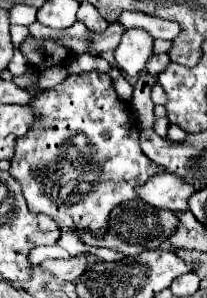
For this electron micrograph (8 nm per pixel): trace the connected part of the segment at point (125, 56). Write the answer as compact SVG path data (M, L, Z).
M140 28L126 30L122 42L114 50L116 66L128 76L138 76L142 70L146 70L146 62L152 54L154 54L154 38Z

